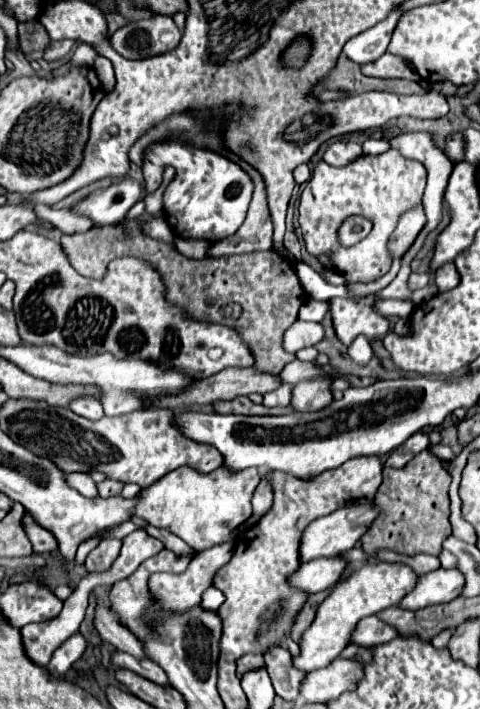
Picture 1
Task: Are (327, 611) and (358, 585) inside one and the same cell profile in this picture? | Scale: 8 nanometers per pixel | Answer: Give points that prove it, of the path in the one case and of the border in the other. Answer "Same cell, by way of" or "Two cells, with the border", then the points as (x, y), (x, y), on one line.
Same cell, by way of (341, 598)

